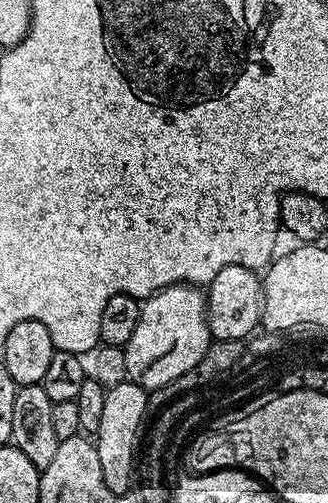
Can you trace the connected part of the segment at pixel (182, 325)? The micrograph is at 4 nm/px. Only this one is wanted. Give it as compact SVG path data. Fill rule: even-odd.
M168 285L153 296L144 298L139 315L139 324L135 327L135 335L124 345L127 359L128 380L141 385L147 391L152 391L179 379L209 350L211 338L209 324L205 318L205 293L200 288L191 285Z

